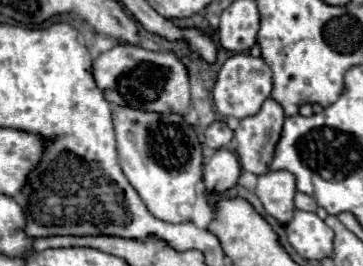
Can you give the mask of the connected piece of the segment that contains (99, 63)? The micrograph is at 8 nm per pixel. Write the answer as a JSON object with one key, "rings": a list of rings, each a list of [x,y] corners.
{"rings":[[[116,45],[92,61],[92,75],[104,97],[116,105],[180,115],[186,115],[190,107],[188,71],[174,53],[154,53],[136,45]]]}

